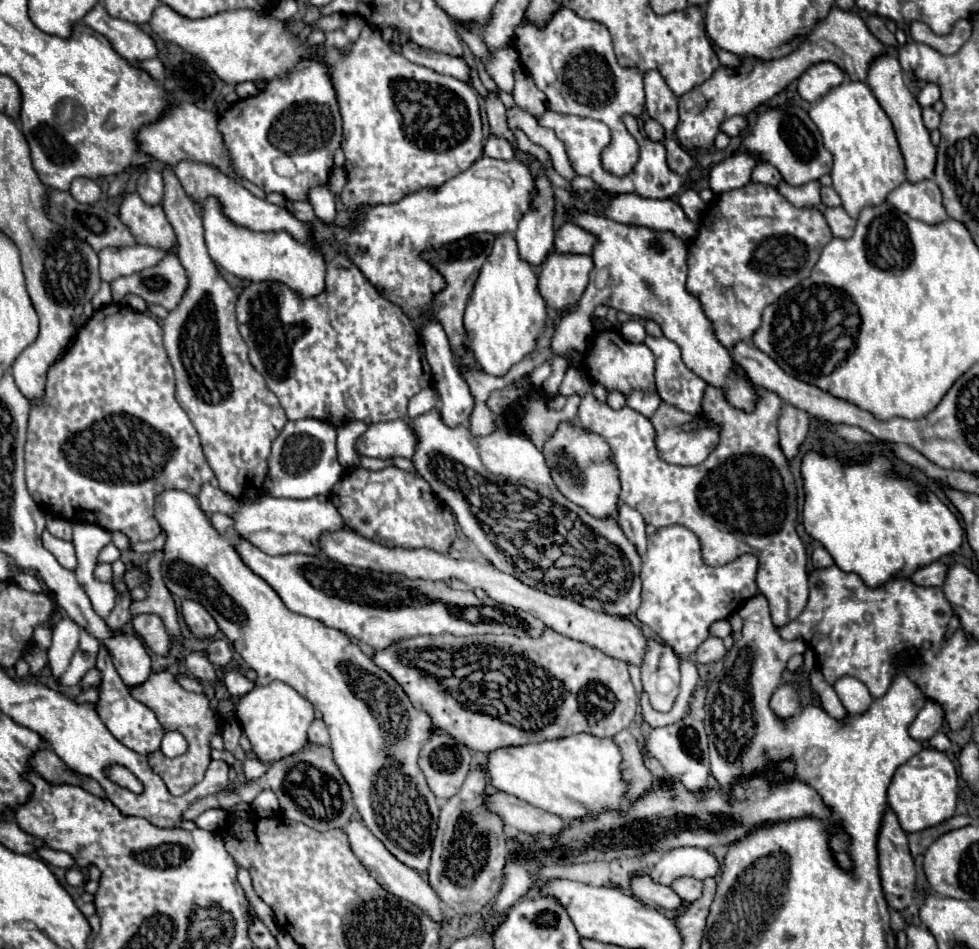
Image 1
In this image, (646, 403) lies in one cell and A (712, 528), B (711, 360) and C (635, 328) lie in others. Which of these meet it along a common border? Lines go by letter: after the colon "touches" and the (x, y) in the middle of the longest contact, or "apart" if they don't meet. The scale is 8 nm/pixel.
A: touches (637, 410)
B: apart
C: apart

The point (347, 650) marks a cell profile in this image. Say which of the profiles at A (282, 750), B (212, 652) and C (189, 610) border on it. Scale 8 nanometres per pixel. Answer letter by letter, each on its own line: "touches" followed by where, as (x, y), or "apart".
A: touches (293, 689)
B: touches (231, 645)
C: touches (206, 608)

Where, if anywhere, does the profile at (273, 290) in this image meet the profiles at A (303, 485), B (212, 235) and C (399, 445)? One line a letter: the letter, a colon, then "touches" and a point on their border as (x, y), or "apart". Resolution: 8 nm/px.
A: touches (316, 418)
B: touches (293, 289)
C: touches (388, 420)

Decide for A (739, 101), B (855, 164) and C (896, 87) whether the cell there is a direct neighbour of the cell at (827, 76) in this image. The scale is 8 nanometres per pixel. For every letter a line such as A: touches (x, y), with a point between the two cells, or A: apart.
A: touches (826, 61)
B: touches (828, 89)
C: apart

